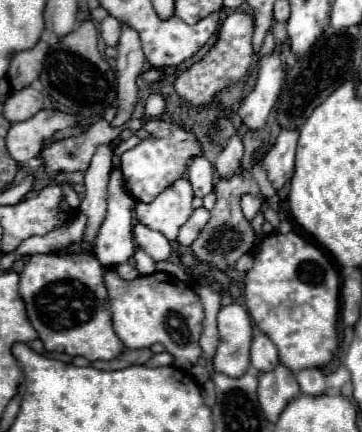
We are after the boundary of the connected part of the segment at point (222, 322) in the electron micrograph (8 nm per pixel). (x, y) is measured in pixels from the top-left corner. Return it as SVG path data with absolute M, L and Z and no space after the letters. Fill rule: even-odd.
M229 304L219 310L217 320L221 344L213 356L213 368L227 376L243 376L249 368L249 346L253 324L245 306Z

